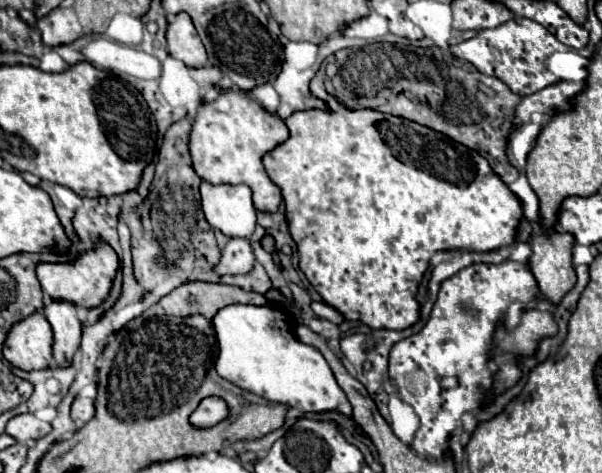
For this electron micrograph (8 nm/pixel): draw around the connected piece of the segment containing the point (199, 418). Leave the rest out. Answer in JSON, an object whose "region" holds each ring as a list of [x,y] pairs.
{"region":[[[205,397],[191,413],[189,423],[197,429],[209,429],[225,421],[231,415],[231,407],[221,397]]]}

